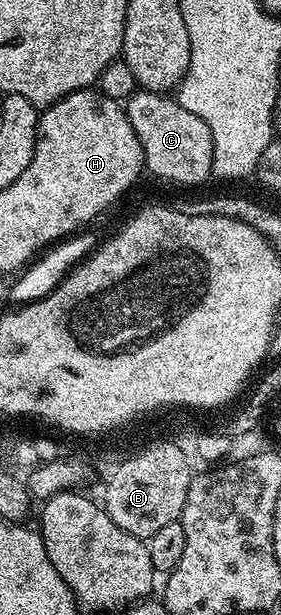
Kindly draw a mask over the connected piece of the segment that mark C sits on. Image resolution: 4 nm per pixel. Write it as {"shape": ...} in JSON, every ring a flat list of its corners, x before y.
{"shape":[[137,89,126,103,128,119,142,144,147,173,173,182,176,186,200,186,213,177,214,140,206,120,198,120,194,112,186,112,175,97]]}

